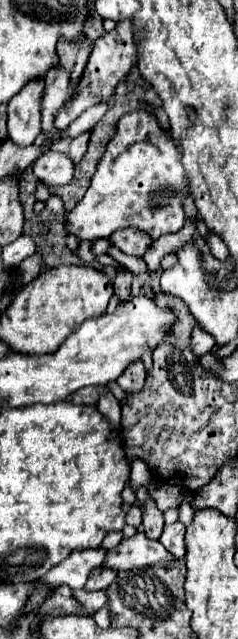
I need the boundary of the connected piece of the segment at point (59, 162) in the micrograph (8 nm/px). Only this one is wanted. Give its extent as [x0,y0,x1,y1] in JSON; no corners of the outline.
[34,150,74,186]

